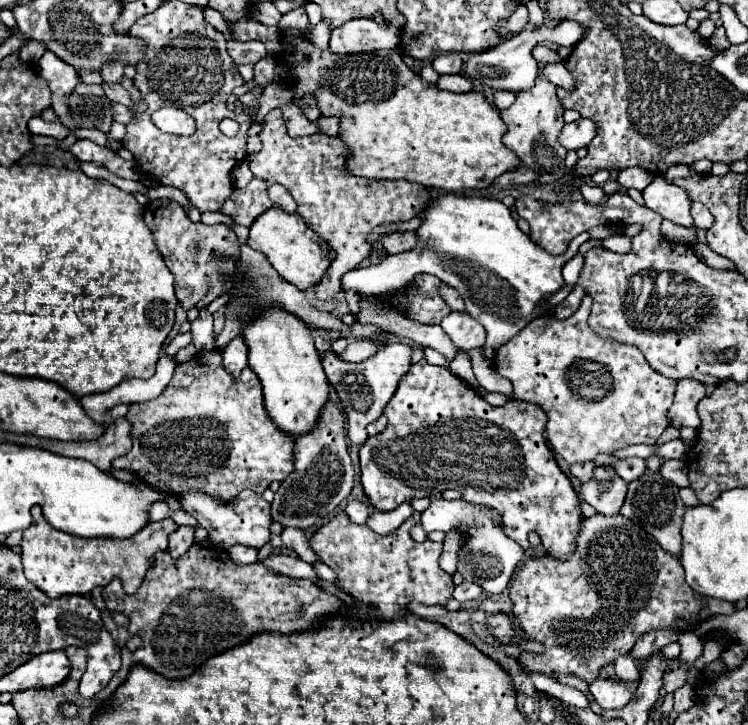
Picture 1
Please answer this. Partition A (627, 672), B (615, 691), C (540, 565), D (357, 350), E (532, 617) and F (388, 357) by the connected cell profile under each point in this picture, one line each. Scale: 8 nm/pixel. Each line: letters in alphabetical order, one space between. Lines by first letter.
A
B
C E
D
F

